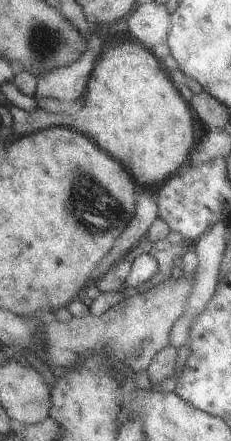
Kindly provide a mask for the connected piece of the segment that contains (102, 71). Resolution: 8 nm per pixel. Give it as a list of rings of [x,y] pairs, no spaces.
[[[122,43],[102,51],[92,69],[82,101],[70,108],[70,114],[65,115],[64,120],[65,125],[94,139],[106,153],[120,159],[141,187],[168,179],[194,157],[197,147],[188,105],[171,82],[162,61],[140,43]]]

